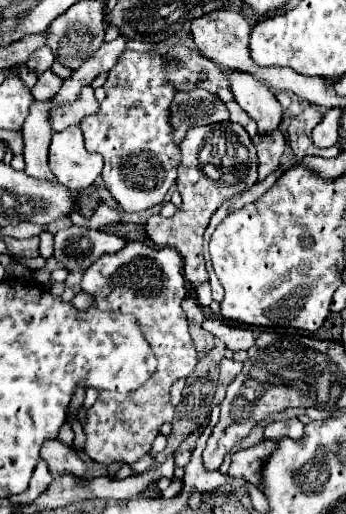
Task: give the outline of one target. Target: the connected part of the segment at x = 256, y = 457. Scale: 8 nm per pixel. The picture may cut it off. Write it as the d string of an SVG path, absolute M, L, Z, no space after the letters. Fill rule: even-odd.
M261 440L259 444L239 450L235 454L231 454L231 468L229 474L233 478L243 478L249 480L251 484L259 482L259 468L265 462L265 458L269 456L269 452L275 450L275 442L273 440Z

